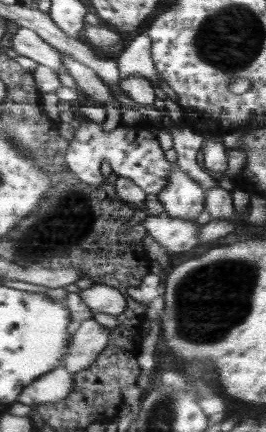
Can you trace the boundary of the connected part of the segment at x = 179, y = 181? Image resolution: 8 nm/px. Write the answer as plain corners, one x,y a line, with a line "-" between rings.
173,148
166,150
166,160
169,160
173,164
173,170
169,174
169,184
165,186
161,194
157,195
158,200
164,206
164,213
172,218
196,220
200,213
204,211
208,192
197,183
196,179
189,177
188,171
184,171
176,164
177,152

